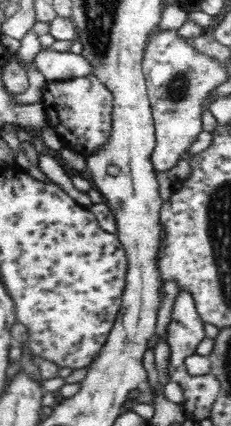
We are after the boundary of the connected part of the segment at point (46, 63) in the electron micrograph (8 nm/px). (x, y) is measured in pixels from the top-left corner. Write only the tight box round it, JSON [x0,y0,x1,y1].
[34,48,93,81]

